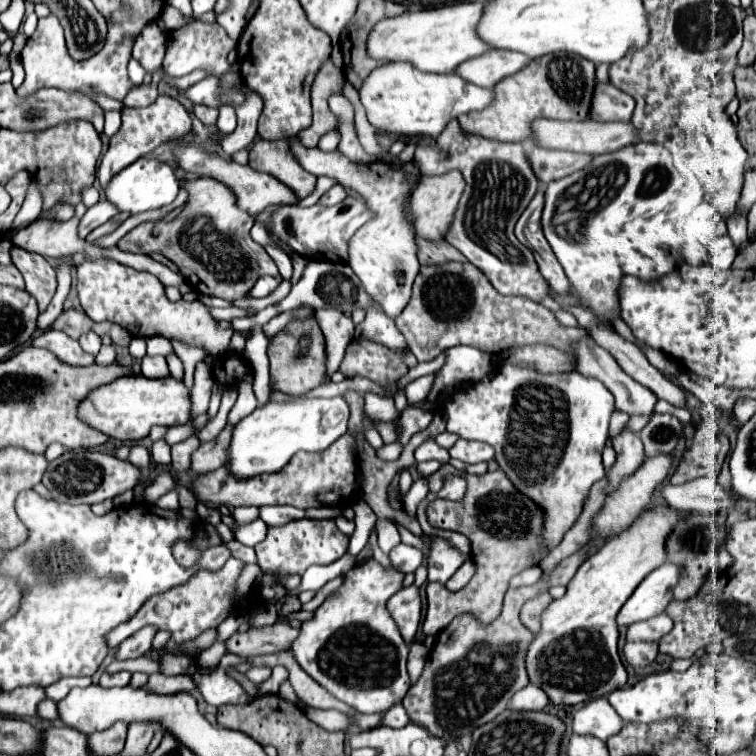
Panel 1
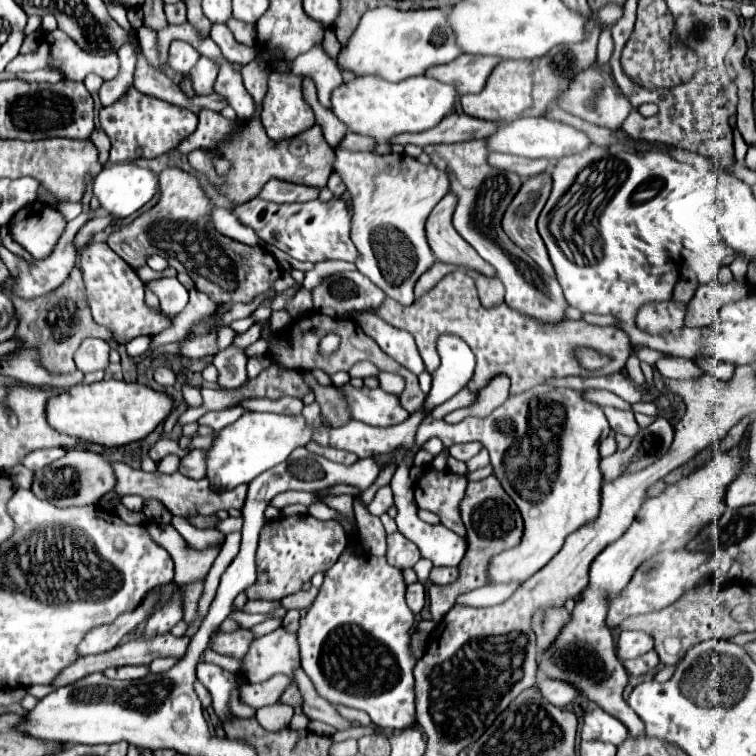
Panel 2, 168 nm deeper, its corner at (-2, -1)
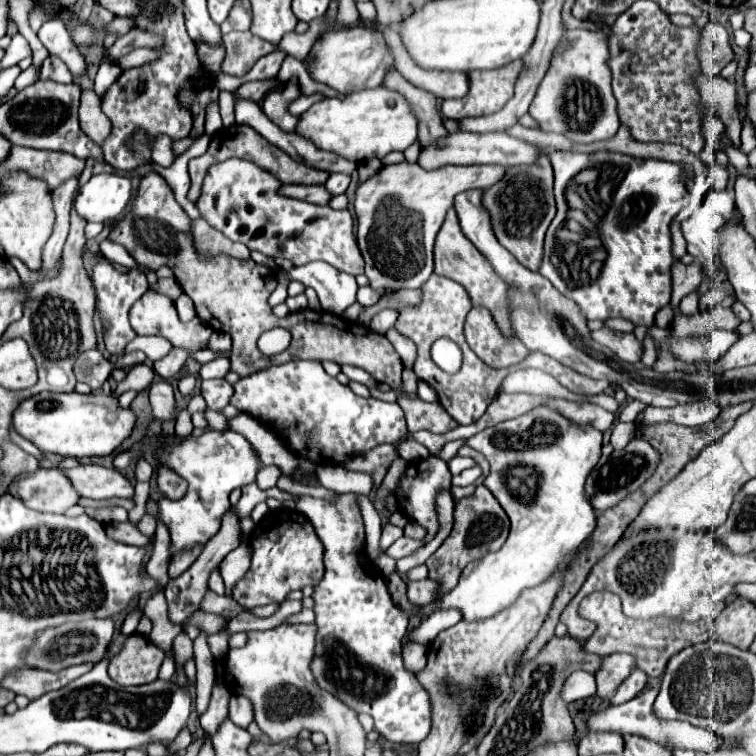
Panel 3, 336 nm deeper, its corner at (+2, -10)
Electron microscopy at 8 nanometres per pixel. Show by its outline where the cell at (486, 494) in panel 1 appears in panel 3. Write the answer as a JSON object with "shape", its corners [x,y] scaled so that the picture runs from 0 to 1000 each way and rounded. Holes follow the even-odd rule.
{"shape":[[[632,642],[627,655],[622,657],[614,657],[603,665],[603,673],[601,673],[601,700],[598,705],[593,708],[593,713],[577,726],[574,734],[569,734],[569,739],[563,742],[563,750],[569,755],[566,763],[577,766],[585,771],[582,776],[582,784],[585,787],[587,782],[595,782],[598,776],[603,776],[606,766],[608,766],[608,755],[622,745],[622,742],[630,742],[635,737],[640,737],[643,731],[648,729],[659,729],[664,724],[664,718],[669,716],[672,710],[672,700],[675,700],[675,689],[672,689],[672,681],[667,679],[667,673],[661,671],[661,665],[656,663],[656,657],[640,644],[640,642]]]}

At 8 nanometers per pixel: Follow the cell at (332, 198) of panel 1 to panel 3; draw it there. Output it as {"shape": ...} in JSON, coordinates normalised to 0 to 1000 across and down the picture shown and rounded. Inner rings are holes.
{"shape":[[[439,229],[439,231],[434,234],[434,239],[431,239],[431,250],[434,250],[439,258],[455,255],[455,253],[460,250],[460,245],[463,245],[463,231],[458,231],[458,229]]]}

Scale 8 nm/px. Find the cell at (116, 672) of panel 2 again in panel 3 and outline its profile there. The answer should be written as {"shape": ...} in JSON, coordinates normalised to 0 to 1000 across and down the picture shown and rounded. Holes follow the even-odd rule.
{"shape":[[[185,837],[164,843],[161,858],[146,872],[143,893],[159,906],[190,906],[209,896],[217,861]]]}

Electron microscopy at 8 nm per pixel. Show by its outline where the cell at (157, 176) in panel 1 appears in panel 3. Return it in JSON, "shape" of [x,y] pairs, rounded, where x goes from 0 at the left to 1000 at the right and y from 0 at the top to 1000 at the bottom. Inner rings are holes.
{"shape":[[[153,229],[122,231],[114,245],[106,247],[98,276],[111,292],[156,290],[175,263],[172,237]]]}

